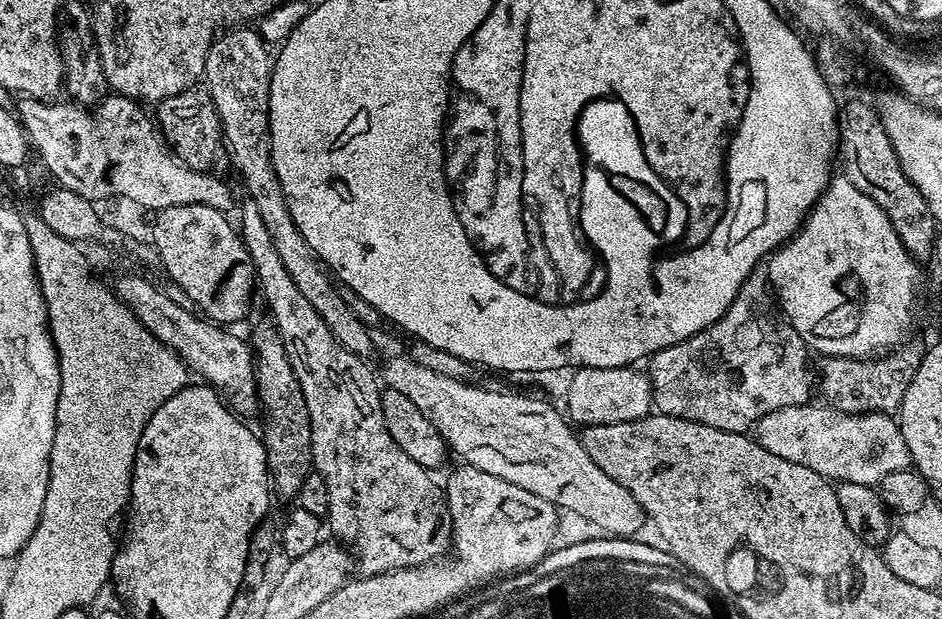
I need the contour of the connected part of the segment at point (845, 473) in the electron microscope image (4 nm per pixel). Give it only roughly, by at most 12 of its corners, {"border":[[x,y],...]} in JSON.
{"border":[[809,402],[754,439],[829,482],[876,486],[912,468],[891,415]]}

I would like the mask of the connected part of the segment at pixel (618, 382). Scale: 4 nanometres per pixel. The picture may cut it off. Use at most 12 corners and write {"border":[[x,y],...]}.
{"border":[[636,366],[575,369],[576,426],[634,422],[654,408]]}

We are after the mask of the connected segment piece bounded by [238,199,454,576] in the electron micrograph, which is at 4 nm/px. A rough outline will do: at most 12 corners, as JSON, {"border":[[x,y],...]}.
{"border":[[240,239],[302,386],[327,531],[364,576],[447,557],[454,518],[382,384],[298,290]]}

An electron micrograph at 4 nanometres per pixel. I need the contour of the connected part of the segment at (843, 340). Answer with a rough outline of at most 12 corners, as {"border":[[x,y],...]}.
{"border":[[844,175],[767,257],[813,353],[909,339],[917,261]]}

